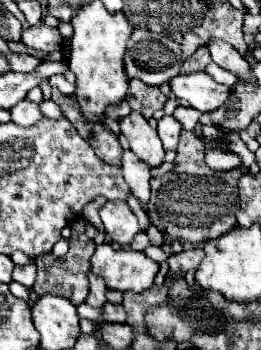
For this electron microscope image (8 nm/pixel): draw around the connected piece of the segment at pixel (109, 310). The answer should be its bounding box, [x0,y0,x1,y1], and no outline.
[103,304,127,323]

